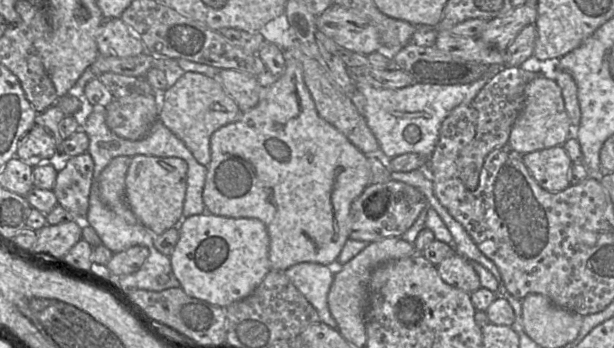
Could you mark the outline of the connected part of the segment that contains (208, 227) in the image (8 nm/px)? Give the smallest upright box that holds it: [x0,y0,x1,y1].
[170,211,271,308]

